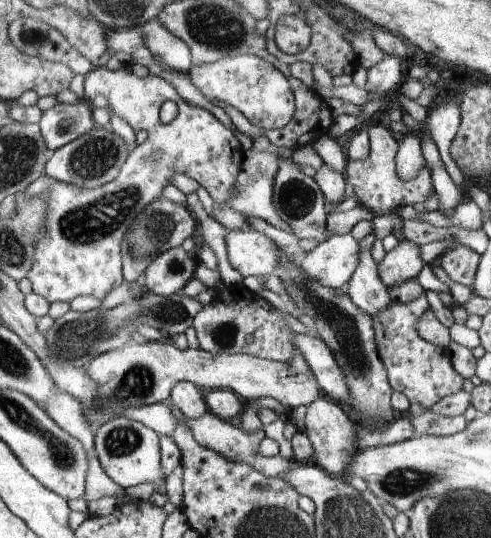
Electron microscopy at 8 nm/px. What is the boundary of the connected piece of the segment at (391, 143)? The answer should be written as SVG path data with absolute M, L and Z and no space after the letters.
M373 126L368 133L370 133L372 141L370 157L366 161L348 159L346 167L347 183L351 184L358 203L362 203L370 212L374 213L385 209L396 212L404 206L412 206L415 203L423 204L428 199L428 195L434 193L432 177L430 177L426 163L422 163L422 169L416 173L414 179L402 181L394 171L394 153L398 149L396 141L390 137L390 133L384 127Z

